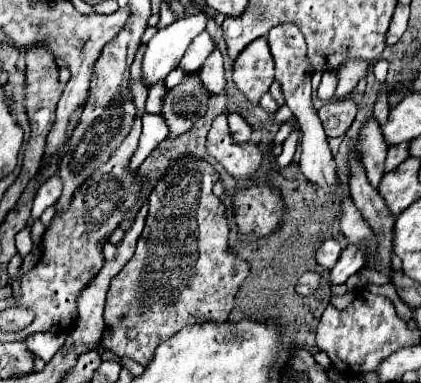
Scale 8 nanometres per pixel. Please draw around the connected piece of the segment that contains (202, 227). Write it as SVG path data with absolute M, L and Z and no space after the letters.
M184 156L184 158L178 158L174 160L166 174L162 176L162 180L158 180L156 188L152 190L150 198L148 198L148 204L150 204L150 210L148 210L148 218L146 218L146 226L138 238L138 246L136 246L136 252L134 256L130 258L130 262L120 270L120 274L112 280L110 284L110 290L108 290L108 298L106 298L106 308L104 308L104 324L106 324L106 330L102 332L102 338L100 338L100 346L104 350L110 350L114 352L118 358L132 358L136 360L138 364L146 366L148 360L152 358L152 352L156 350L156 346L168 338L172 338L176 332L180 332L184 326L192 326L192 324L204 324L204 322L224 322L228 318L228 312L232 310L232 304L234 304L234 296L242 284L242 280L246 278L248 274L248 264L238 258L236 254L228 252L228 220L226 220L226 214L224 214L224 204L212 194L212 186L214 182L218 182L218 172L214 170L212 164L208 164L206 160L200 160L200 158L194 158L194 156Z

